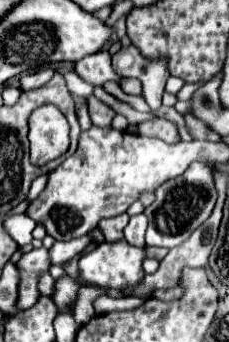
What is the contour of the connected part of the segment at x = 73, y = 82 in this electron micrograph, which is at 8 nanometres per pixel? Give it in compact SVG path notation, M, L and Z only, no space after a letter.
M67 71L65 73L65 81L67 81L67 87L69 87L69 91L73 95L79 95L79 97L87 99L91 95L91 91L93 91L93 85L87 83L85 79L81 79L75 71Z

